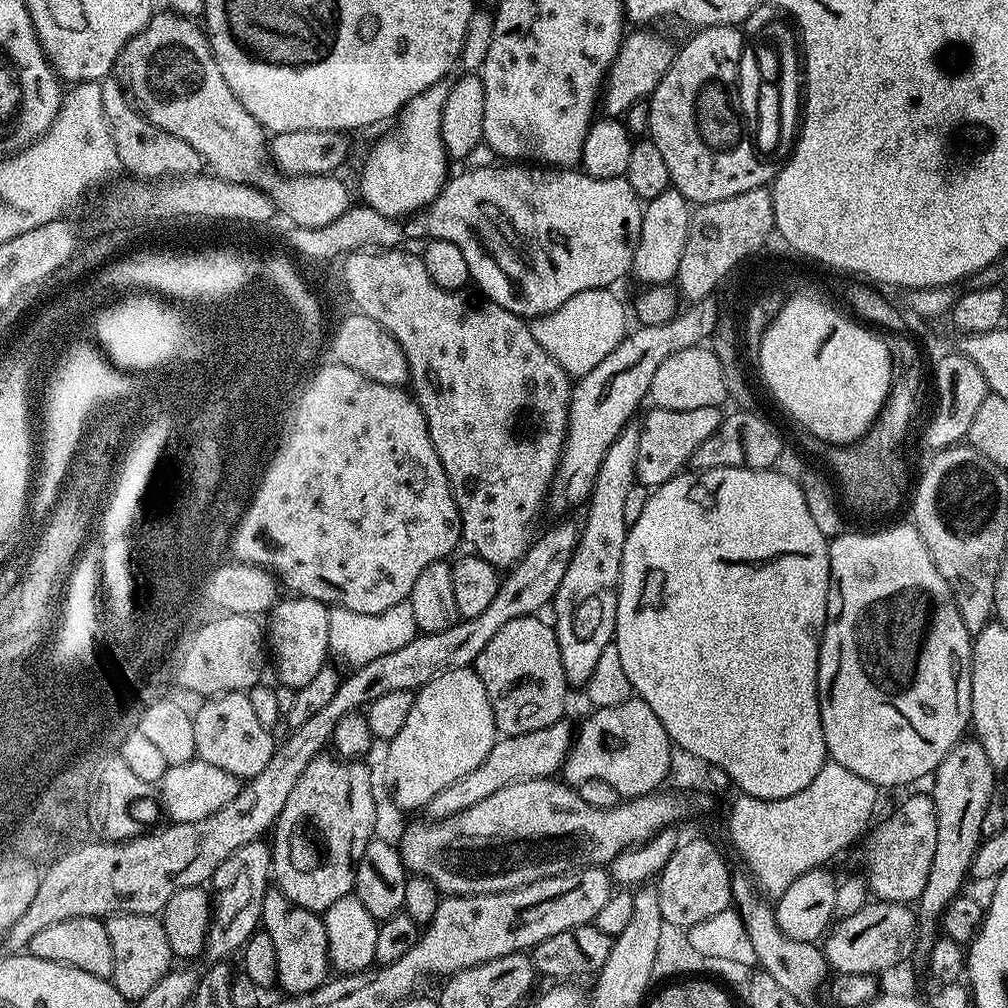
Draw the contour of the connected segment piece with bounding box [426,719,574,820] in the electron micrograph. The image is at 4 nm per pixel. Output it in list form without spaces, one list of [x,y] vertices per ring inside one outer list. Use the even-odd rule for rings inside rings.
[[[562,719],[550,726],[542,726],[542,730],[530,730],[530,734],[501,735],[490,754],[486,754],[486,758],[482,758],[482,762],[478,762],[470,774],[462,774],[458,782],[450,782],[446,790],[438,790],[438,794],[430,798],[426,806],[427,815],[434,820],[445,820],[474,806],[474,802],[482,802],[482,798],[490,798],[490,794],[494,794],[494,790],[502,790],[502,786],[510,786],[519,780],[555,777],[572,748],[574,728],[568,723],[567,719]]]

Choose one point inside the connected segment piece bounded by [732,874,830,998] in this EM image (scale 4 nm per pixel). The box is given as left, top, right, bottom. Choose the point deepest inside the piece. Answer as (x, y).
(799, 967)

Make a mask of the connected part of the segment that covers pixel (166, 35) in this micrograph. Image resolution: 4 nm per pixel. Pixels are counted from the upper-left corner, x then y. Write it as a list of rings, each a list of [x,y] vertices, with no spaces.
[[[171,10],[157,11],[150,18],[150,22],[138,34],[134,34],[134,38],[130,38],[130,42],[126,42],[126,46],[120,51],[120,56],[116,60],[114,75],[120,81],[120,86],[124,90],[125,96],[128,97],[133,108],[150,121],[154,126],[158,126],[162,130],[166,130],[170,134],[174,134],[174,138],[182,138],[182,142],[190,142],[190,146],[194,146],[194,150],[198,150],[201,161],[205,165],[208,164],[215,175],[222,177],[230,182],[238,182],[239,184],[254,184],[265,192],[267,196],[275,202],[277,209],[281,213],[285,212],[289,216],[291,223],[302,228],[319,228],[327,229],[328,224],[334,222],[344,211],[350,207],[348,200],[348,192],[344,189],[344,184],[340,180],[335,180],[335,175],[318,175],[318,176],[287,176],[279,171],[273,170],[271,167],[264,168],[264,158],[266,162],[266,130],[253,116],[246,110],[246,106],[242,106],[242,102],[238,102],[238,98],[234,98],[234,94],[230,90],[230,86],[226,86],[226,78],[222,78],[222,70],[218,70],[218,62],[212,53],[212,43],[208,41],[205,29],[201,27],[195,19],[187,16],[178,16]]]

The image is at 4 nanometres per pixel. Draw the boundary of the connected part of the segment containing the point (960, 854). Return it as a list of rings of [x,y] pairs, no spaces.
[[[964,738],[942,758],[931,777],[930,795],[936,807],[938,846],[934,846],[934,862],[930,862],[930,878],[918,901],[918,936],[928,942],[937,935],[944,912],[956,896],[961,895],[964,879],[972,869],[972,859],[980,848],[983,818],[994,802],[998,774],[990,766],[986,750],[975,739]]]

